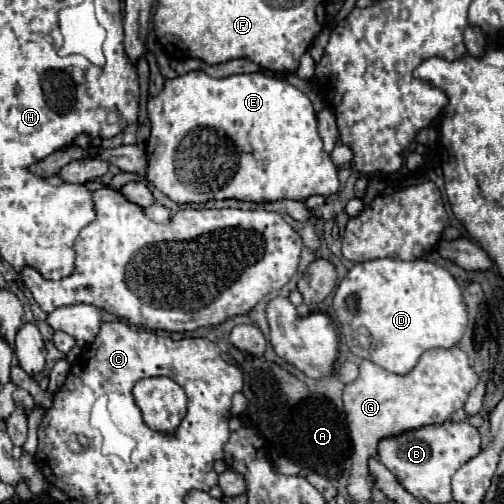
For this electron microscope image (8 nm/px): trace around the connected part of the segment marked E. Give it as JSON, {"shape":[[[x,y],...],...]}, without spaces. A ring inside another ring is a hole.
{"shape":[[[188,72],[184,76],[168,78],[164,82],[162,92],[148,98],[148,118],[150,118],[150,138],[146,144],[146,156],[148,156],[146,178],[160,192],[164,192],[168,198],[172,198],[178,204],[204,204],[208,200],[228,200],[228,198],[252,200],[252,202],[274,202],[274,200],[282,200],[282,198],[294,198],[294,200],[304,202],[306,198],[310,198],[314,194],[330,196],[340,186],[338,184],[338,170],[336,170],[334,162],[330,160],[330,156],[322,150],[322,138],[318,134],[318,122],[316,122],[316,114],[314,114],[310,98],[302,90],[288,84],[286,80],[266,76],[262,72],[236,74],[236,76],[228,76],[228,78],[212,78],[204,72]]]}

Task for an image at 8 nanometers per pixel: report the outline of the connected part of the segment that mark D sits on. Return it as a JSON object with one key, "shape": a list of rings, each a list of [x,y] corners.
{"shape":[[[380,258],[354,264],[340,282],[332,308],[342,326],[342,336],[346,338],[350,352],[364,360],[372,360],[374,364],[394,374],[408,374],[426,350],[456,346],[462,340],[468,324],[468,306],[464,302],[460,284],[448,270],[428,260],[404,262]]]}

